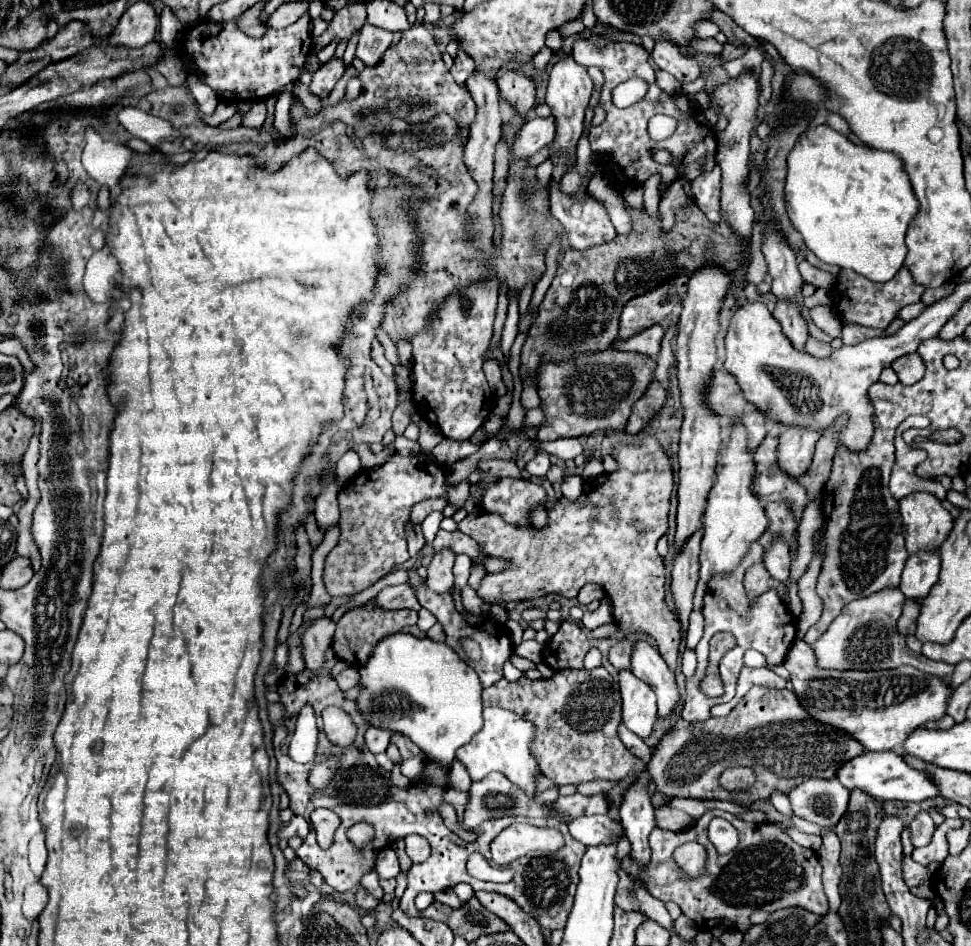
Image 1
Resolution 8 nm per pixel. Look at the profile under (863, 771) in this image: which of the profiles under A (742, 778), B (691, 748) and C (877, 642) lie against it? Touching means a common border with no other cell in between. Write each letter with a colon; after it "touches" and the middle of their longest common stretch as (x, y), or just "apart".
A: apart
B: touches (848, 762)
C: apart

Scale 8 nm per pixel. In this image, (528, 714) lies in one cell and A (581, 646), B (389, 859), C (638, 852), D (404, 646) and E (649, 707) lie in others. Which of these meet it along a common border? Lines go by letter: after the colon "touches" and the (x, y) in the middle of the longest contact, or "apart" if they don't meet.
A: touches (569, 669)
B: apart
C: touches (638, 775)
D: touches (481, 697)
E: touches (621, 700)

